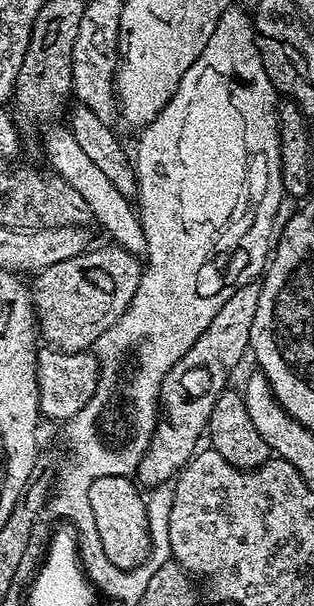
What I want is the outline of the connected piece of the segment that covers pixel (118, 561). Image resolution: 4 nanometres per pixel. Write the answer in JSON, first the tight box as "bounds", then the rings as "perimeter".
{"bounds":[88,475,151,570],"perimeter":[[[123,475],[99,477],[93,481],[88,493],[105,555],[115,567],[123,570],[131,570],[145,562],[151,547],[146,500],[130,481]]]}

